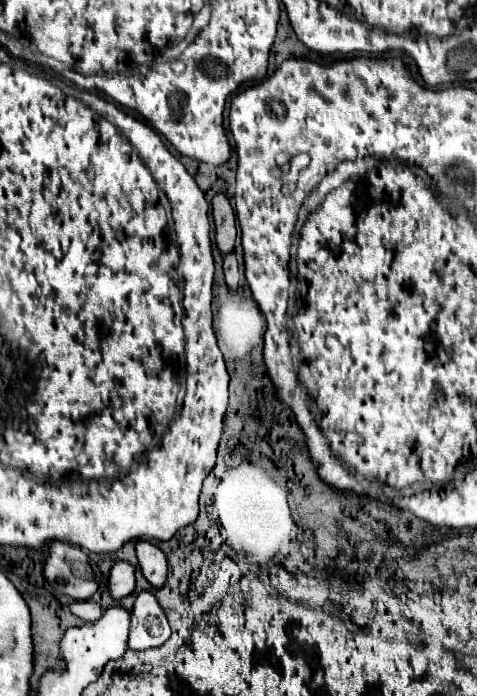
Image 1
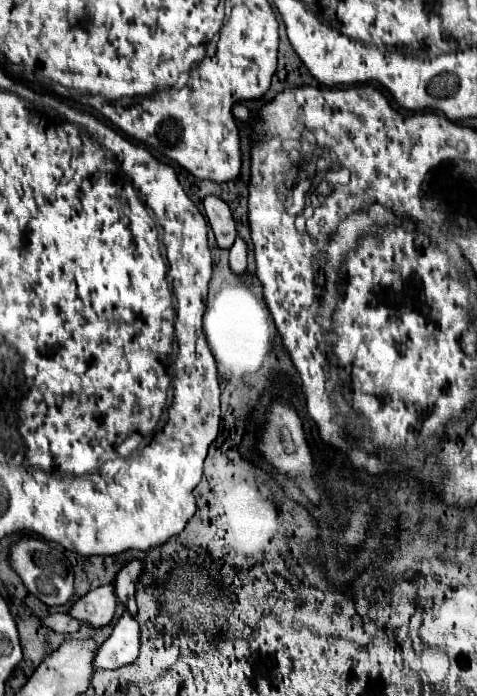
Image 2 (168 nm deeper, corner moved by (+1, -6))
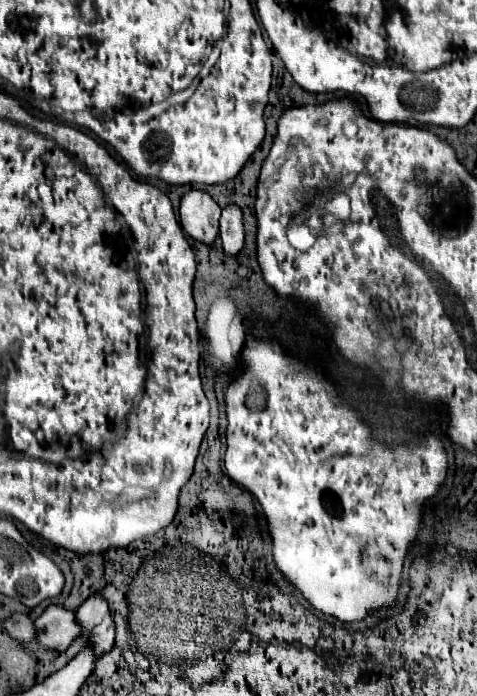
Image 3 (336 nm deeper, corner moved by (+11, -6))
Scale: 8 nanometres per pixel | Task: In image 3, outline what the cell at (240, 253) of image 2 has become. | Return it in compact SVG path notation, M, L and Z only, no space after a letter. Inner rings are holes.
M226 206L220 218L220 238L226 256L236 256L244 246L242 212L238 206Z

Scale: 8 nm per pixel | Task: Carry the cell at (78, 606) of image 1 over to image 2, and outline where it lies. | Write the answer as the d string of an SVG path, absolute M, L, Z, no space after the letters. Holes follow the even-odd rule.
M50 614L50 616L44 616L40 618L42 626L54 630L54 632L60 632L60 634L72 634L80 628L80 622L70 618L68 614Z

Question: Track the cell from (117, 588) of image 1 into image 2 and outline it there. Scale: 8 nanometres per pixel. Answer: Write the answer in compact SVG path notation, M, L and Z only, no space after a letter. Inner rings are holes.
M112 584L100 586L96 590L90 590L80 600L76 600L74 606L68 610L68 614L82 624L88 624L92 628L102 628L112 620L114 610L118 606L114 598L116 596Z

